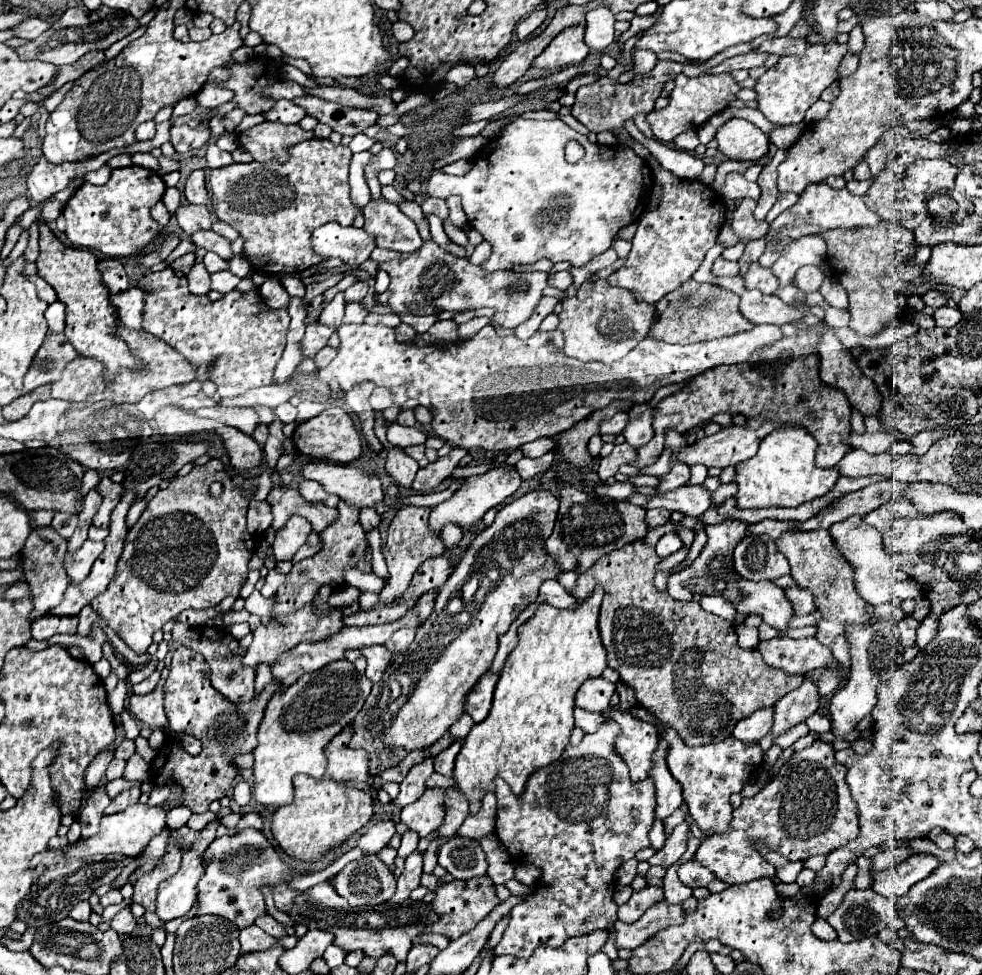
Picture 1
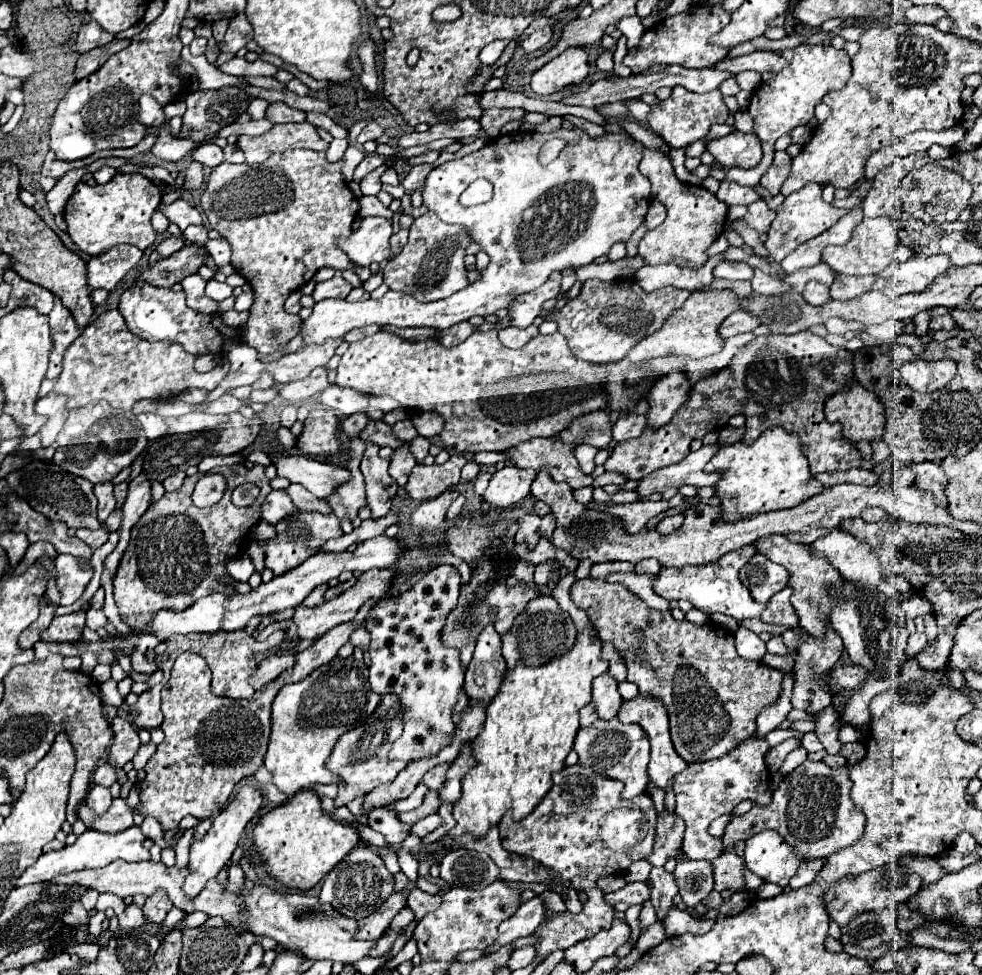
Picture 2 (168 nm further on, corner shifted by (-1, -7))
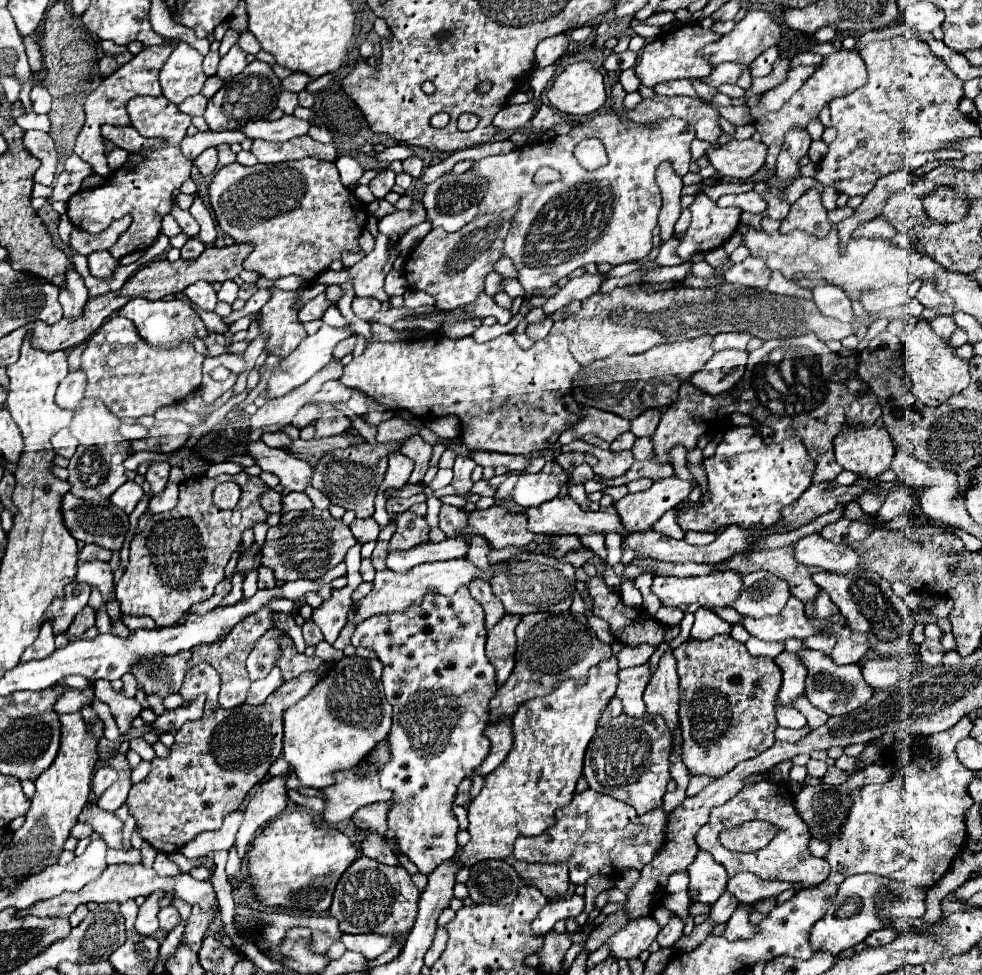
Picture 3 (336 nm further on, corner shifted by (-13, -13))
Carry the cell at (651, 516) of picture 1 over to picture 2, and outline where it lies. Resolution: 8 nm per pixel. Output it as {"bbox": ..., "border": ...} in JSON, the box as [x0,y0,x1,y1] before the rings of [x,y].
{"bbox":[655,514,683,534],"border":[[[673,514],[673,516],[665,516],[657,526],[655,526],[655,530],[659,532],[659,534],[671,534],[673,530],[677,530],[681,524],[683,524],[683,514]]]}

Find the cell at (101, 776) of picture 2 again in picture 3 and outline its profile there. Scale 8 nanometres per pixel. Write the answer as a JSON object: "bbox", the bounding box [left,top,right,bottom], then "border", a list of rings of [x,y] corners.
{"bbox":[91,766,117,796],"border":[[[101,766],[97,768],[95,776],[93,776],[93,782],[91,782],[91,790],[95,796],[101,796],[113,782],[117,780],[117,772],[109,766]]]}

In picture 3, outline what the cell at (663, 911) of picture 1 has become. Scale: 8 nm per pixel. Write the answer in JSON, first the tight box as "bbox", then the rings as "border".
{"bbox":[725,904,759,940],"border":[[[739,904],[739,908],[733,912],[731,920],[725,924],[725,938],[727,940],[739,940],[747,936],[755,936],[759,932],[759,926],[749,920],[751,906],[749,904]]]}

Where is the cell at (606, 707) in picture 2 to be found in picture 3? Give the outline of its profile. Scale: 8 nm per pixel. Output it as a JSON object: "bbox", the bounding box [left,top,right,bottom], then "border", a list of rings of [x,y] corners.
{"bbox":[617,664,651,718],"border":[[[641,664],[633,668],[625,668],[617,672],[619,686],[617,686],[617,696],[623,702],[623,712],[633,718],[643,718],[645,716],[645,702],[643,702],[643,690],[651,680],[651,666]]]}

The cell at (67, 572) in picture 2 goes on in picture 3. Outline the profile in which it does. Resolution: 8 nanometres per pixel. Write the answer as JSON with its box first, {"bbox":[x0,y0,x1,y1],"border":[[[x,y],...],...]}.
{"bbox":[43,584,91,636],"border":[[[73,584],[73,592],[65,592],[63,598],[55,600],[55,604],[51,604],[51,612],[47,612],[47,620],[43,620],[43,624],[51,624],[55,636],[57,634],[65,634],[67,628],[71,626],[71,620],[75,618],[75,614],[87,606],[91,594],[91,586],[89,584]]]}

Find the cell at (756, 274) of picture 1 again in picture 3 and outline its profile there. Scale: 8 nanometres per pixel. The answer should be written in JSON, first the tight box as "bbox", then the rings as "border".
{"bbox":[767,272,811,298],"border":[[[773,272],[771,282],[767,284],[767,290],[773,294],[785,294],[785,296],[797,296],[797,298],[811,298],[811,290],[799,286],[793,280],[787,280],[781,272]]]}

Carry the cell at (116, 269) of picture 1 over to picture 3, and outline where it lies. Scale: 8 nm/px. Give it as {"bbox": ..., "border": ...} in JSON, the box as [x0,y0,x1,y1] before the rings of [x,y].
{"bbox":[87,252,119,278],"border":[[[91,252],[87,260],[89,260],[89,270],[95,278],[107,278],[119,266],[119,262],[109,252]]]}

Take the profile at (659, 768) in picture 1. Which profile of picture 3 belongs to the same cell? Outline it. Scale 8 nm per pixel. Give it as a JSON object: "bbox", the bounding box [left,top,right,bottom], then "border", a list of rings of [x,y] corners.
{"bbox":[643,650,679,730],"border":[[[665,650],[665,654],[661,656],[651,682],[645,688],[643,700],[647,704],[647,718],[661,714],[667,720],[669,728],[675,730],[679,710],[679,676],[673,650]]]}

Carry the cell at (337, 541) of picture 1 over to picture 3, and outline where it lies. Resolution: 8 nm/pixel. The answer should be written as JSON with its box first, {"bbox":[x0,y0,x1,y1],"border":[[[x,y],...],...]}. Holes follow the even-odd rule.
{"bbox":[313,442,401,518],"border":[[[387,442],[387,444],[357,444],[343,450],[333,450],[323,454],[323,458],[313,466],[313,488],[319,488],[327,498],[331,494],[331,502],[343,506],[345,510],[353,510],[357,518],[373,516],[377,486],[381,486],[387,470],[387,456],[393,450],[399,450],[401,442]],[[337,494],[347,494],[345,498]]]}

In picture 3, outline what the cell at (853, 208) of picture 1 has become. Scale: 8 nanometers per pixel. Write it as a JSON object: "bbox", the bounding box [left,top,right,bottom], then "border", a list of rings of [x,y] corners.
{"bbox":[779,190,831,238],"border":[[[807,190],[797,202],[791,204],[789,214],[781,220],[779,232],[789,234],[793,230],[801,230],[817,238],[827,236],[831,222],[827,218],[827,210],[821,204],[821,192]]]}

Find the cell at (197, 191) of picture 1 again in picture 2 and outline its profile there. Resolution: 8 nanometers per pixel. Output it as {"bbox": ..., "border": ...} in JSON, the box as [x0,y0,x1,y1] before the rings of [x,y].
{"bbox":[185,162,203,190],"border":[[[191,162],[185,172],[185,190],[197,190],[203,186],[203,166],[199,162]]]}

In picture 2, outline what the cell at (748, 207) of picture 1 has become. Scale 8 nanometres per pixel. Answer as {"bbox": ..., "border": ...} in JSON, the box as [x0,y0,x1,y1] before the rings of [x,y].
{"bbox":[743,200,775,234],"border":[[[757,200],[747,208],[747,214],[743,216],[743,222],[747,226],[751,226],[753,230],[757,230],[759,234],[765,234],[771,226],[773,218],[775,218],[775,212],[767,208],[765,200]]]}

